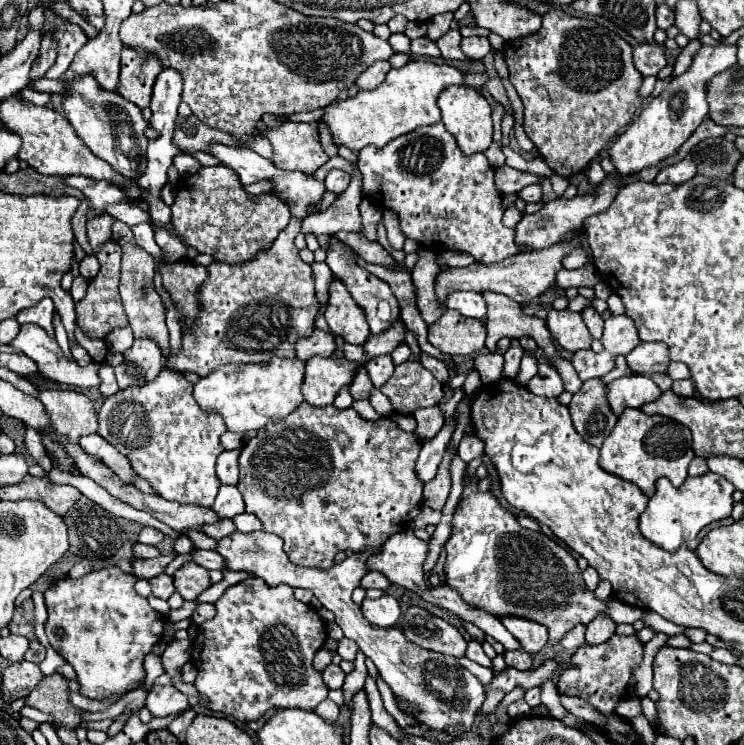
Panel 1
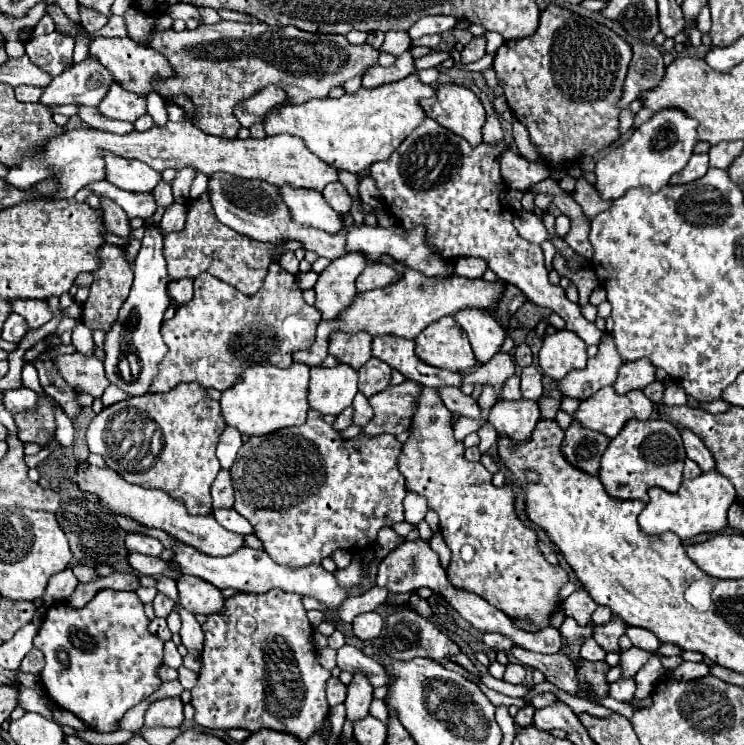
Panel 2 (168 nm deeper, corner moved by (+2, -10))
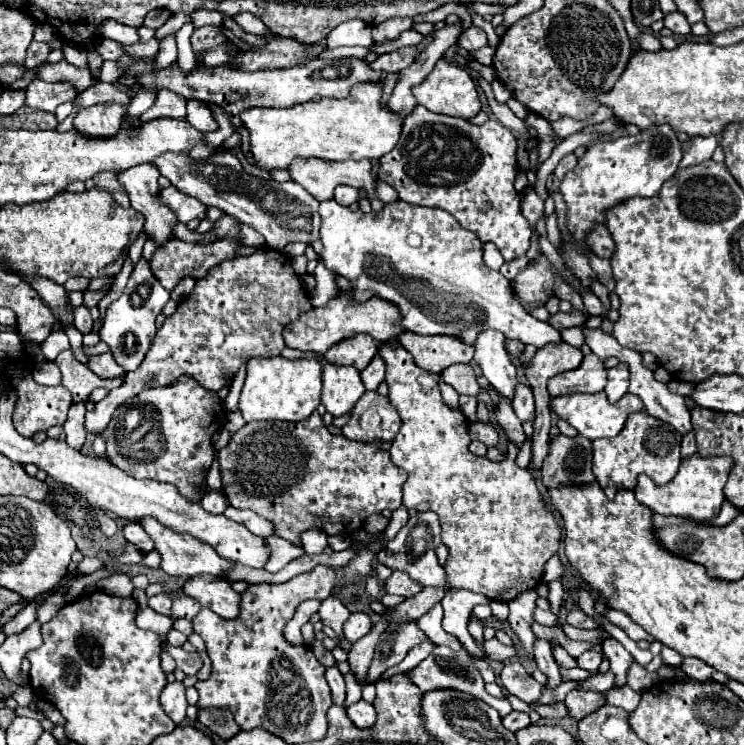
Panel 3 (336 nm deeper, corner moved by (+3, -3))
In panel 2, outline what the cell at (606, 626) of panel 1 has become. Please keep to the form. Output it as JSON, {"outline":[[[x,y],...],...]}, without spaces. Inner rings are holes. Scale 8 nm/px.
{"outline":[[[585,638],[583,646],[581,646],[579,656],[581,656],[583,660],[589,660],[589,662],[599,662],[599,660],[603,660],[603,658],[605,658],[603,648],[599,648],[599,644],[595,644],[595,640],[593,640],[593,638]]]}

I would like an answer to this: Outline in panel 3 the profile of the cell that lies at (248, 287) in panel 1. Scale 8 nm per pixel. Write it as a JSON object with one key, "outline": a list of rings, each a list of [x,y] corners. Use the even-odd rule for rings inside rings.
{"outline":[[[260,249],[250,257],[236,257],[232,261],[224,261],[222,265],[210,269],[210,273],[202,279],[196,279],[194,291],[190,293],[188,301],[180,301],[178,309],[164,321],[158,329],[150,351],[142,365],[124,375],[124,383],[112,389],[92,411],[86,413],[86,431],[100,433],[112,419],[112,413],[118,405],[126,403],[134,395],[150,387],[166,387],[182,375],[194,377],[206,389],[218,391],[222,387],[230,387],[232,377],[240,371],[240,367],[252,357],[276,357],[282,353],[284,339],[282,331],[290,321],[296,321],[304,311],[310,311],[310,299],[300,285],[298,275],[294,273],[290,261],[274,249]]]}

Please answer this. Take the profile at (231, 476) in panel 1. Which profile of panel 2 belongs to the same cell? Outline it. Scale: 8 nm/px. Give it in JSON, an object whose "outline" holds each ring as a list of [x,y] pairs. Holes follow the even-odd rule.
{"outline":[[[221,470],[211,484],[211,498],[213,498],[213,510],[217,508],[231,508],[233,506],[233,488],[231,488],[231,476],[227,470]]]}

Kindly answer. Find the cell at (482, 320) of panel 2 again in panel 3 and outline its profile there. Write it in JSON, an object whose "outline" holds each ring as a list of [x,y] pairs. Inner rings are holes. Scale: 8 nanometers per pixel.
{"outline":[[[484,329],[478,333],[474,347],[474,361],[480,365],[482,375],[496,391],[512,399],[518,381],[516,367],[512,365],[510,355],[506,351],[506,337],[502,337],[502,333],[494,329]]]}

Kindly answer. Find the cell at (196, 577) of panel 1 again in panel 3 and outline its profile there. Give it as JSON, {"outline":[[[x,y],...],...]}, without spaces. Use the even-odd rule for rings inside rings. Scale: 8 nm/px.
{"outline":[[[190,577],[184,581],[182,591],[224,619],[238,615],[240,595],[232,591],[224,577]]]}

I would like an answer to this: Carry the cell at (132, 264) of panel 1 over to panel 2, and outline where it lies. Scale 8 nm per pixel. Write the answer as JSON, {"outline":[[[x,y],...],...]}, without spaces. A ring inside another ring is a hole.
{"outline":[[[101,196],[101,208],[103,208],[103,214],[105,214],[107,230],[121,236],[121,238],[127,238],[131,228],[129,228],[129,218],[123,212],[123,208],[117,206],[113,200],[109,200],[105,196]]]}

